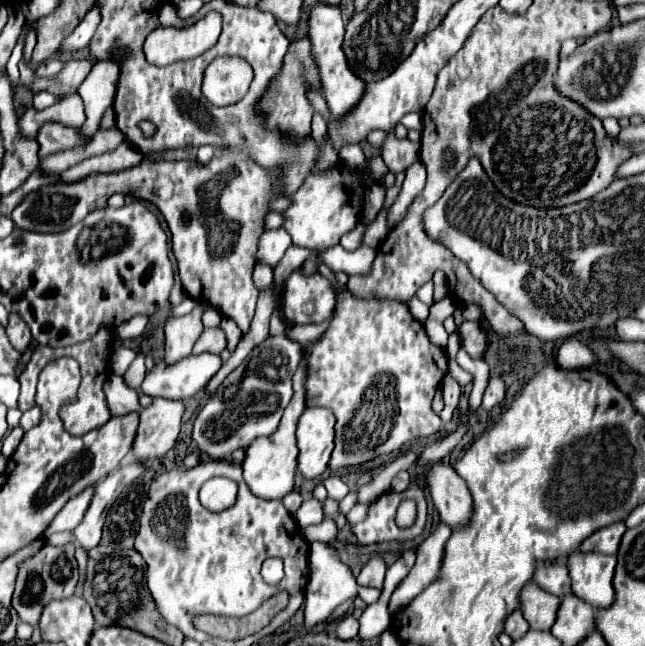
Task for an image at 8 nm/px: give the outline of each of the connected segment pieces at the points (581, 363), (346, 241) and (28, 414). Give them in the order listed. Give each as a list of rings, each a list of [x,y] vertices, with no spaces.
[[[567,339],[557,349],[557,361],[563,369],[585,369],[593,365],[595,355],[579,339]]]
[[[359,223],[353,231],[349,231],[347,235],[341,237],[341,245],[347,249],[347,251],[355,251],[363,245],[363,233],[365,233],[365,227],[363,223]]]
[[[33,407],[33,409],[25,411],[23,417],[21,417],[21,427],[23,427],[25,431],[29,431],[31,427],[35,427],[35,425],[39,425],[39,423],[41,423],[41,409],[39,409],[39,407]]]

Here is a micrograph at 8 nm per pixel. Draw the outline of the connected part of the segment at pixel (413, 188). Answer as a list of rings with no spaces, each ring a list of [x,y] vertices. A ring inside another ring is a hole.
[[[417,161],[415,165],[411,165],[407,171],[405,171],[405,181],[403,181],[403,187],[397,195],[397,199],[393,205],[391,205],[391,213],[388,215],[388,226],[392,229],[405,215],[407,207],[411,205],[411,201],[423,191],[425,187],[425,181],[427,181],[427,171],[423,167],[421,161]]]

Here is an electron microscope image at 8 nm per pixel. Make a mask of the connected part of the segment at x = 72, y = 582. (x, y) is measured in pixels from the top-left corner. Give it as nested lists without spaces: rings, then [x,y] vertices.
[[[69,541],[63,547],[55,547],[51,543],[45,543],[37,555],[21,561],[19,571],[17,571],[15,591],[13,591],[13,607],[15,607],[21,621],[35,627],[39,617],[41,617],[43,605],[47,605],[51,599],[71,597],[75,593],[79,573],[77,573],[77,561],[73,555],[75,555],[73,541]]]

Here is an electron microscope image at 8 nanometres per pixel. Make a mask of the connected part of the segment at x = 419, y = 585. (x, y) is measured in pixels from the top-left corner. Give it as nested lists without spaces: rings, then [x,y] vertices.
[[[441,521],[435,531],[431,531],[425,541],[417,547],[417,561],[411,569],[411,573],[397,585],[397,589],[393,591],[391,599],[389,599],[389,613],[393,615],[397,609],[401,609],[403,605],[407,605],[413,597],[417,597],[421,593],[421,589],[425,589],[435,575],[439,573],[439,565],[443,559],[443,547],[445,541],[449,539],[451,529]]]

